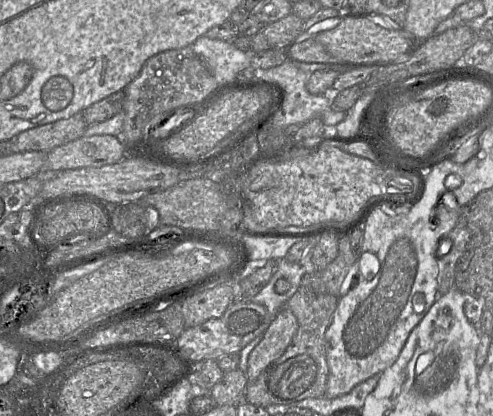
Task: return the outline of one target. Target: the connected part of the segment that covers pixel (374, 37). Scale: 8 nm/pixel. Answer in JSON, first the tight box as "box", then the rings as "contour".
{"box":[314,16,408,64],"contour":[[[347,16],[333,29],[314,36],[337,59],[337,64],[363,63],[373,60],[399,62],[407,50],[408,41],[398,31],[389,30],[367,17]]]}

